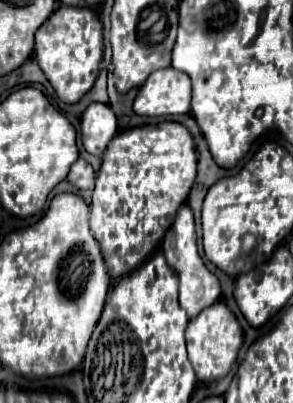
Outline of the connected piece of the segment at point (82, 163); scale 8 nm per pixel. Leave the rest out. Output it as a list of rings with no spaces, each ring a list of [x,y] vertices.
[[[77,159],[77,163],[73,163],[69,175],[67,175],[67,181],[79,189],[79,191],[85,191],[85,189],[93,189],[95,187],[95,171],[91,169],[91,165],[85,161],[85,159]]]

